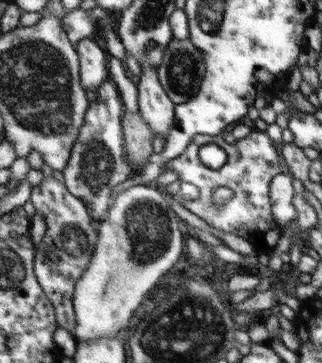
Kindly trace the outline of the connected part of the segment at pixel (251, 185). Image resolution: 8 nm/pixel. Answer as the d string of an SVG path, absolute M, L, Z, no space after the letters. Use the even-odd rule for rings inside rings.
M252 129L247 135L241 139L237 139L233 145L225 143L222 135L196 135L193 137L179 156L172 158L166 162L167 170L175 172L178 179L172 183L166 183L163 191L177 197L179 203L182 204L191 214L199 219L223 232L231 232L239 238L245 238L256 252L263 252L265 248L273 248L277 238L279 238L279 227L269 214L269 197L268 186L269 181L283 172L281 170L281 162L279 156L275 152L275 145L271 144L271 140L265 136L263 132L257 132ZM204 144L216 144L226 152L225 164L221 168L207 168L199 162L198 150ZM189 182L198 188L199 196L194 200L183 200L178 192L178 183ZM224 186L231 190L231 198L225 202L215 205L210 204L210 194L214 188Z

